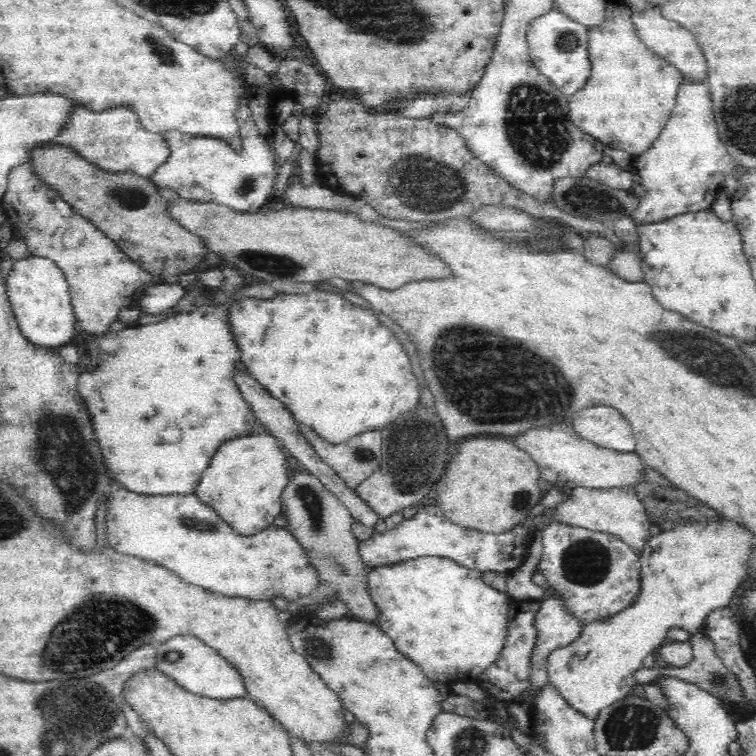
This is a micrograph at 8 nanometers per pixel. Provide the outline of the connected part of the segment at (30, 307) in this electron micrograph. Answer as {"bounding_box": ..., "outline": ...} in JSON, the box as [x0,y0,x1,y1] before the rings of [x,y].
{"bounding_box":[6,256,77,345],"outline":[[[44,256],[20,258],[6,277],[7,293],[20,330],[34,345],[67,345],[77,334],[77,318],[71,303],[69,284],[63,270]]]}

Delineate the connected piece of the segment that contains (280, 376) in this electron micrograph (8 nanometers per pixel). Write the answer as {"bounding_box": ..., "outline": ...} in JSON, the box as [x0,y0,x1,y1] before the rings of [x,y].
{"bounding_box":[230,289,420,444],"outline":[[[311,289],[308,294],[278,294],[272,300],[246,298],[231,304],[230,318],[231,331],[236,342],[240,344],[242,350],[242,362],[248,368],[251,374],[264,388],[268,388],[268,392],[276,397],[280,402],[286,404],[286,408],[291,412],[293,417],[299,424],[305,424],[312,428],[312,431],[320,436],[324,441],[331,444],[341,444],[347,442],[362,432],[368,430],[384,430],[390,422],[398,420],[404,412],[412,410],[418,402],[420,402],[420,388],[418,388],[418,380],[412,374],[412,362],[410,356],[406,354],[404,344],[396,338],[392,330],[385,326],[374,314],[370,308],[357,306],[350,303],[346,298],[342,298],[340,294],[334,294],[334,291],[324,291],[319,289]]]}

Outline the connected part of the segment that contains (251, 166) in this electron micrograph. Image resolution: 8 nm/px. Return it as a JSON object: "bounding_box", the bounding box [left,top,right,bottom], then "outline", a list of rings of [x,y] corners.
{"bounding_box":[150,81,280,213],"outline":[[[244,81],[241,94],[236,102],[236,120],[240,127],[240,148],[231,142],[204,134],[186,134],[179,130],[165,133],[170,154],[168,160],[156,170],[150,179],[157,186],[165,186],[175,191],[178,196],[192,201],[214,201],[229,206],[241,213],[257,213],[266,209],[266,204],[273,201],[273,186],[276,182],[280,165],[276,164],[277,154],[271,145],[271,134],[260,135],[258,126],[248,108],[250,86]]]}

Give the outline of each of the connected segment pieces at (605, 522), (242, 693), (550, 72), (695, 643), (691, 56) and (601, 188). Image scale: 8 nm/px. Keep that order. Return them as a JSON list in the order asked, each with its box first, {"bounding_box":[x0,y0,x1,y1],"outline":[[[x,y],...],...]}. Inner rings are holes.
[{"bounding_box":[553,487,652,555],"outline":[[[635,487],[613,489],[573,488],[569,498],[554,508],[553,519],[572,526],[581,526],[588,530],[613,534],[622,542],[629,544],[636,551],[636,554],[640,555],[651,537],[650,526],[652,522],[649,520],[644,504],[635,492]]]},{"bounding_box":[157,634,250,700],"outline":[[[179,634],[157,645],[157,669],[167,674],[176,684],[188,692],[218,700],[250,698],[240,673],[214,648],[204,644],[191,634]],[[168,652],[180,652],[180,660],[168,661]]]},{"bounding_box":[527,8,593,98],"outline":[[[554,8],[536,18],[527,30],[529,53],[533,63],[568,98],[582,91],[591,76],[593,66],[589,57],[589,29]]]},{"bounding_box":[634,627,748,708],"outline":[[[703,627],[700,630],[696,630],[691,635],[690,644],[693,650],[693,659],[685,667],[668,667],[664,668],[640,668],[634,672],[634,679],[642,685],[654,682],[664,675],[675,676],[681,678],[686,682],[695,684],[698,688],[713,694],[720,700],[725,702],[728,707],[740,707],[746,708],[748,706],[747,696],[744,694],[743,686],[740,684],[738,677],[733,672],[730,672],[726,665],[721,661],[721,658],[715,653],[715,645],[712,640],[706,636],[703,631]]]},{"bounding_box":[631,4,708,83],"outline":[[[648,4],[644,10],[632,10],[631,20],[640,40],[660,58],[675,66],[682,73],[683,78],[698,80],[700,83],[706,82],[708,67],[695,36],[679,23],[664,18],[661,5]]]},{"bounding_box":[548,175,639,227],"outline":[[[587,175],[578,178],[566,176],[556,178],[554,184],[552,184],[552,192],[550,192],[548,200],[560,211],[564,211],[564,214],[590,218],[610,227],[620,217],[631,217],[639,205],[638,197],[632,192],[618,190],[598,181],[593,181]]]}]

